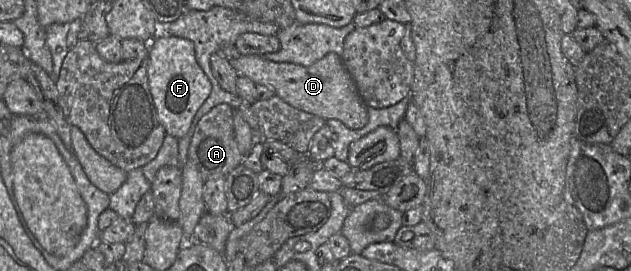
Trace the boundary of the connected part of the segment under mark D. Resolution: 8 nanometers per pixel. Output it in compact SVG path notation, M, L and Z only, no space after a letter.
M334 52L326 54L310 66L270 61L254 54L242 55L229 62L239 76L250 78L256 85L270 87L275 95L298 110L325 120L337 119L353 130L361 129L368 123L368 106L360 96L341 56Z

